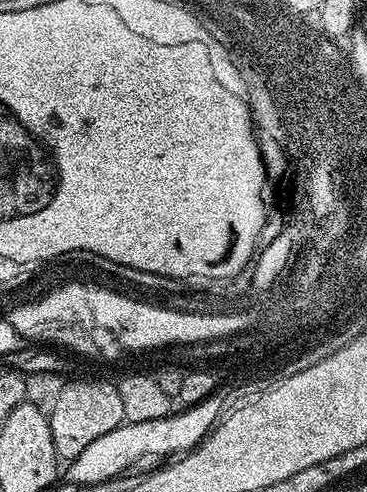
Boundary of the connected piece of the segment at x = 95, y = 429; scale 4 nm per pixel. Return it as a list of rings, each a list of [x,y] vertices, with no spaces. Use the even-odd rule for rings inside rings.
[[[71,381],[64,384],[57,399],[49,406],[53,447],[60,462],[68,463],[81,454],[89,443],[113,431],[125,421],[118,384],[107,381]]]

